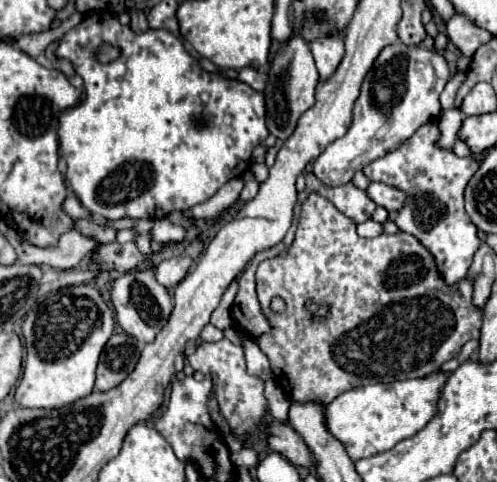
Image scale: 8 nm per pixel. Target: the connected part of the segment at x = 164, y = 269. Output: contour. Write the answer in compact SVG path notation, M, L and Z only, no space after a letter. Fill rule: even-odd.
M192 243L188 249L186 249L186 255L182 257L174 257L174 259L168 259L168 261L162 261L156 269L156 279L160 281L160 285L164 285L166 289L172 289L180 283L180 279L184 279L190 263L198 257L198 253L202 251L202 245L200 243Z

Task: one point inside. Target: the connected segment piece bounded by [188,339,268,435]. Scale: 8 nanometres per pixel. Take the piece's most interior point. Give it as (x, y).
(241, 399)

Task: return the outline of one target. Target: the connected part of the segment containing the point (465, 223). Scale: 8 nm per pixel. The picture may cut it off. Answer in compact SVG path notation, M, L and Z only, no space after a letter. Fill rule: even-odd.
M432 119L396 151L366 165L364 173L372 181L394 185L408 195L406 207L398 211L396 225L400 227L400 231L414 235L432 253L444 283L456 285L466 277L472 255L480 247L480 239L476 235L478 229L464 211L464 189L470 177L478 171L478 163L470 157L460 159L452 151L442 151L434 147L436 139L438 127L436 119Z

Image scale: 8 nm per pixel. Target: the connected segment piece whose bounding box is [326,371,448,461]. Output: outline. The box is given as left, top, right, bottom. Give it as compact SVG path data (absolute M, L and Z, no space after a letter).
M436 371L420 379L378 383L344 391L326 407L328 429L344 443L352 461L388 451L398 441L424 429L428 417L436 415L436 401L440 399L440 389L444 389L446 377L446 373Z

